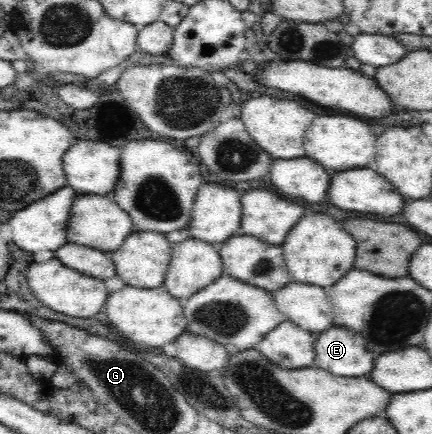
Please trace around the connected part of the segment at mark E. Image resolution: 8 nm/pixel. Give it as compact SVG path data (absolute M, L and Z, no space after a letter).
M332 325L315 335L314 365L338 377L368 375L374 357L366 345L364 336Z

